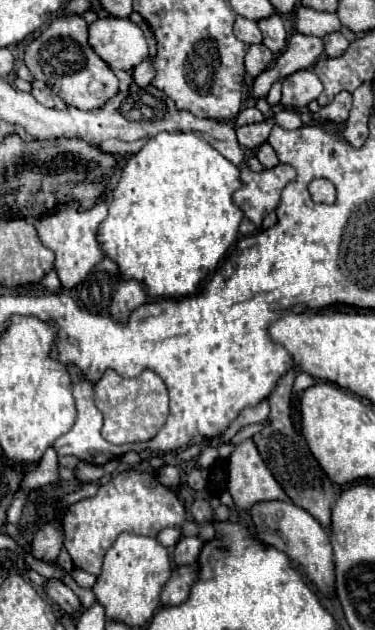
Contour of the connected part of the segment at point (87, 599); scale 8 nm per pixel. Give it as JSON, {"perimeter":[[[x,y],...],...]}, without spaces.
{"perimeter":[[[66,573],[63,582],[78,596],[84,608],[89,608],[93,603],[96,602],[93,591],[91,589],[79,587],[79,585],[69,576],[68,573]]]}

